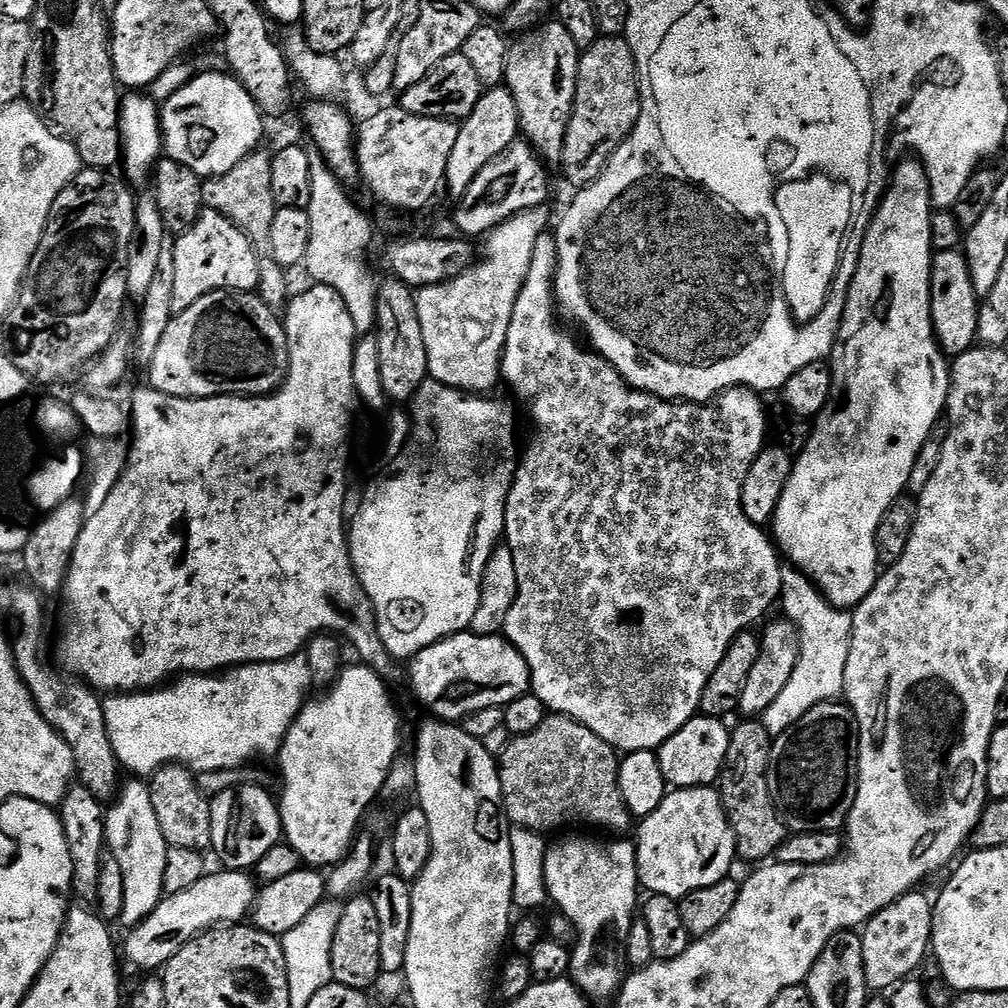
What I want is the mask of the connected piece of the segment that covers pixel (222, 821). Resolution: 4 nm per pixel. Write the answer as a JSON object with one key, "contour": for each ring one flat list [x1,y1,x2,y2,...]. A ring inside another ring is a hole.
{"contour":[[255,783,241,784,211,797,212,848,220,855,224,866,255,866,270,850,270,846,281,843,280,809,277,801,264,788]]}

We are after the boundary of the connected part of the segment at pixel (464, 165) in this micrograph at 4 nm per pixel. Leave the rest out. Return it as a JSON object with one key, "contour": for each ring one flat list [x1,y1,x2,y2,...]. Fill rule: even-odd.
{"contour":[[506,86,481,91,478,106,474,106,472,113,459,121,459,125,458,139,454,141,454,150,450,150,450,162,444,175,446,192,448,188,449,194,455,198,465,196,478,170,502,154,502,150,506,150,506,146,510,146,521,135,518,106]]}

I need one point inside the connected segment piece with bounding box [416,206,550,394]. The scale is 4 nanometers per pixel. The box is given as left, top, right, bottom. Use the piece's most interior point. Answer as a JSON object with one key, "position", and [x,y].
{"position":[465,321]}

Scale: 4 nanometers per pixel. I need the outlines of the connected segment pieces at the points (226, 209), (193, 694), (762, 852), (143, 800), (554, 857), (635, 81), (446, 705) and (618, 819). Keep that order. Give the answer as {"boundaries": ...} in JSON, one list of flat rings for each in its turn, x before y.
{"boundaries":[[[253,150,239,160,228,172,221,176,207,177,202,183,202,198,211,211,222,214,256,249,260,287,258,294,273,310,280,310,287,305,290,297,286,290,285,268,272,256,270,250,270,225,274,222,277,206,274,202,274,190,270,190,270,166,272,156,264,150]],[[299,659,279,660,269,664,242,664,239,668,229,668,219,674,184,674,163,686,157,686,151,690,141,690,127,694,112,694,103,701,104,718,106,720,106,734,110,738,110,746,114,746,116,761,125,773,135,774,140,778,151,777,165,764,182,764,185,768,192,769,193,773,209,772,210,770,226,770,227,768,239,768,247,765,251,756,259,752,268,752,279,749,280,741,288,732,297,713,302,707,300,700,300,672,302,676,302,664]],[[748,718,740,723,744,724,731,729,730,748,726,750,726,760,720,771,718,791,736,836,737,857,741,861,764,862,775,853,778,845,788,839,790,832,776,810,768,785,768,759,772,753,773,737,759,719]],[[140,778,129,780,132,781,128,785,125,783,115,793,107,809,104,839,107,851,116,859,118,866,122,866,122,890,126,890,126,898,120,920,128,923,128,926,135,926,145,920,163,900,169,847,162,828,158,825,153,800,148,797,149,785]],[[612,838,609,844,599,844,596,840,564,840,561,844,552,844,546,854,546,886,548,887,549,901,557,904,559,911,570,921,576,931,576,942,571,945,572,961,568,967,570,979,589,1001,608,1000,611,1001,620,990,622,975,620,976,620,964,622,965,622,937,630,930,634,919,632,907,636,904,636,892,638,893,638,881,636,879,636,845,628,838]],[[623,35,597,38,589,48,583,49,578,78,576,101,568,129,564,132,564,149,559,163,564,164,564,176,575,186,592,184,602,174,608,159,630,134,638,120,640,86,634,54]],[[471,630,448,636,437,644,426,646,410,660,408,680,412,683,412,692,420,699,431,715,445,722,460,722,465,716,487,708,504,708,527,693,531,683,531,672,522,654,503,635,477,636]],[[545,715,536,730,528,734,513,736,498,756,500,781,502,782,502,807,504,815,517,828,529,828,531,832,549,834,555,828,567,824,589,824,592,828,605,828,608,834,624,834,634,817,622,802,618,790,618,770,621,757,594,730,568,716]]]}

